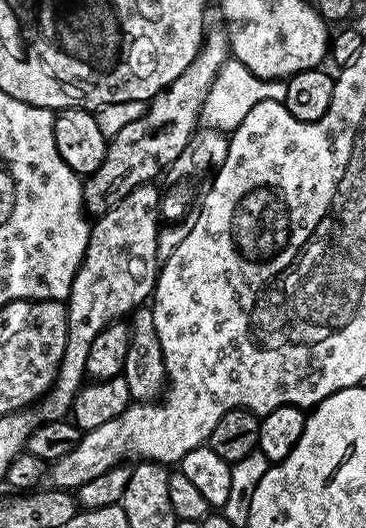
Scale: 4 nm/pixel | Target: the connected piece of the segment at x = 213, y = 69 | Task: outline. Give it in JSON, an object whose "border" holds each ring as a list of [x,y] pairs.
{"border":[[[208,32],[197,59],[189,63],[187,70],[177,75],[169,88],[162,89],[156,97],[151,98],[141,119],[133,119],[133,123],[121,127],[121,131],[108,140],[107,154],[101,167],[86,174],[83,181],[83,207],[92,218],[97,219],[113,211],[113,207],[121,203],[129,191],[154,182],[154,177],[158,173],[160,176],[173,163],[173,159],[185,151],[185,143],[189,143],[200,122],[203,104],[213,87],[213,79],[217,79],[228,59],[229,38],[226,32]]]}

